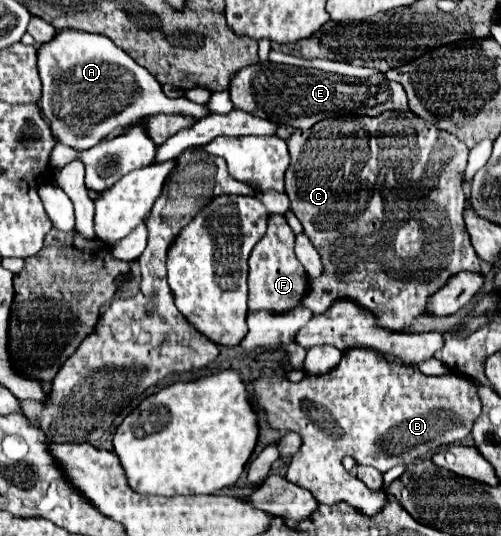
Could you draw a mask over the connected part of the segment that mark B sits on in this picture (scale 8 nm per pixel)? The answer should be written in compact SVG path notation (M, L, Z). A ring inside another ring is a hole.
M354 347L344 351L342 361L330 373L316 377L308 375L300 383L290 383L282 375L260 377L258 381L254 381L254 393L268 415L270 427L292 429L302 435L304 443L288 464L286 479L310 491L318 503L336 505L342 501L350 507L356 507L356 511L368 517L380 513L388 497L382 489L366 489L366 485L358 481L358 477L352 477L342 467L342 459L346 455L352 455L356 463L360 463L360 453L372 453L372 449L410 449L410 453L426 457L430 455L430 451L434 453L442 445L452 445L466 439L466 435L472 431L476 417L480 415L478 389L468 379L460 379L454 373L428 377L416 367L404 367L404 363L396 363L396 359L388 359L378 351L366 347Z

